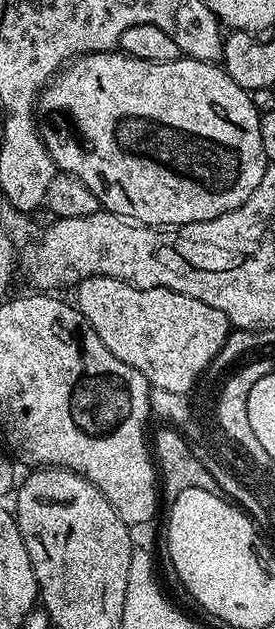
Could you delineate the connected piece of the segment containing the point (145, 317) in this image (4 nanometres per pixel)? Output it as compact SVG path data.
M93 275L77 284L78 299L76 306L82 315L96 329L100 341L124 365L132 365L150 382L151 388L168 390L169 393L189 396L190 390L198 383L198 378L207 374L210 362L220 353L224 341L230 336L232 325L220 309L212 309L212 305L204 305L204 301L196 301L196 297L188 297L184 293L169 291L167 287L134 287L119 279L107 275Z

